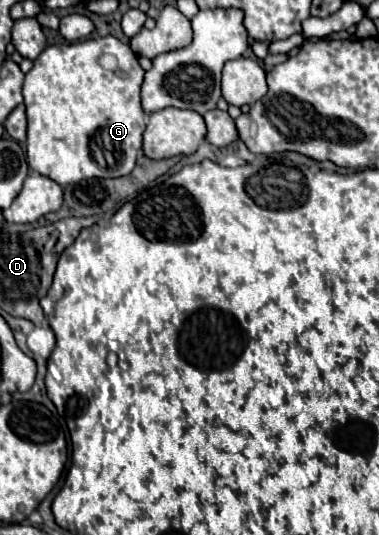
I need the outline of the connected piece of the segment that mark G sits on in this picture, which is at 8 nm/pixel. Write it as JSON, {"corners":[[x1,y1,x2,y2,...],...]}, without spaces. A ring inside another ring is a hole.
{"corners":[[115,36,47,46,33,62,33,68,25,74,23,84,29,122,26,136,28,166,43,176,53,178,60,186,76,185,91,178,127,176,135,168,147,124,141,108,143,78,145,70,139,66,135,52]]}

